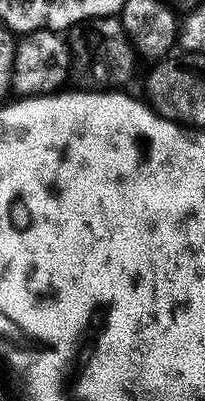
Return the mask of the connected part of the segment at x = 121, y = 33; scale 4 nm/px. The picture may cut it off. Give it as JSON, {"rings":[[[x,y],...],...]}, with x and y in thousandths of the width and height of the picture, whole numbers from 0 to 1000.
{"rings":[[[488,40],[410,50],[332,72],[337,187],[395,224],[571,224],[649,190],[678,132],[571,40]]]}

